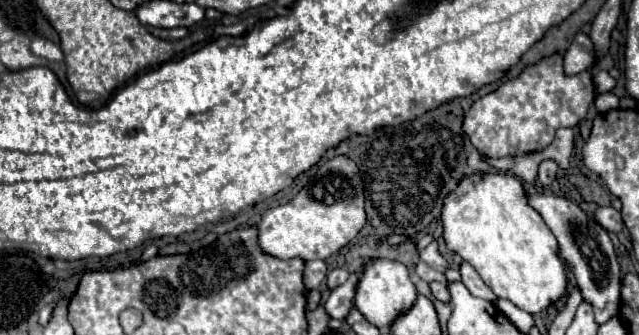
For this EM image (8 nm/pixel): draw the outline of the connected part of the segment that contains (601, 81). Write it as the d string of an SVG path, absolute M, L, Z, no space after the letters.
M595 71L595 87L599 93L605 93L605 91L611 91L615 87L615 79L607 73L607 71Z

